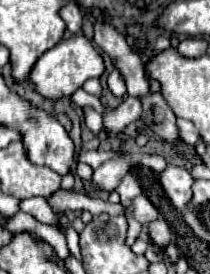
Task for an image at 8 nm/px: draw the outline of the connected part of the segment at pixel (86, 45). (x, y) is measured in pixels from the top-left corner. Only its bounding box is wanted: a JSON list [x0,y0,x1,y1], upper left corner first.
[30,34,104,100]

